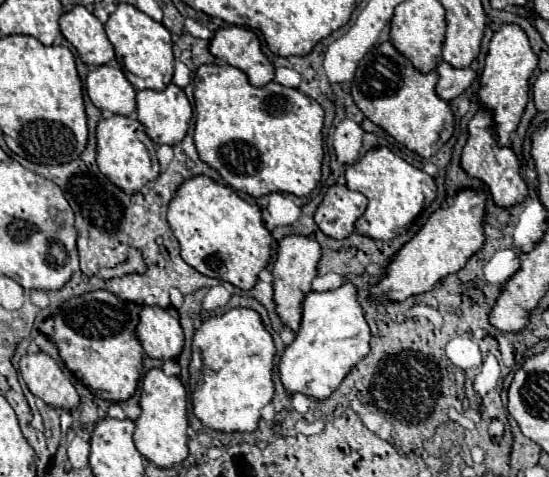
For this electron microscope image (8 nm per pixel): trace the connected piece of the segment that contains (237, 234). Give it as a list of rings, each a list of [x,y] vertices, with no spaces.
[[[202,175],[184,181],[168,205],[168,223],[180,243],[182,259],[202,275],[228,281],[242,291],[256,285],[258,273],[270,259],[272,235],[260,215],[258,205],[246,203],[234,189]]]

